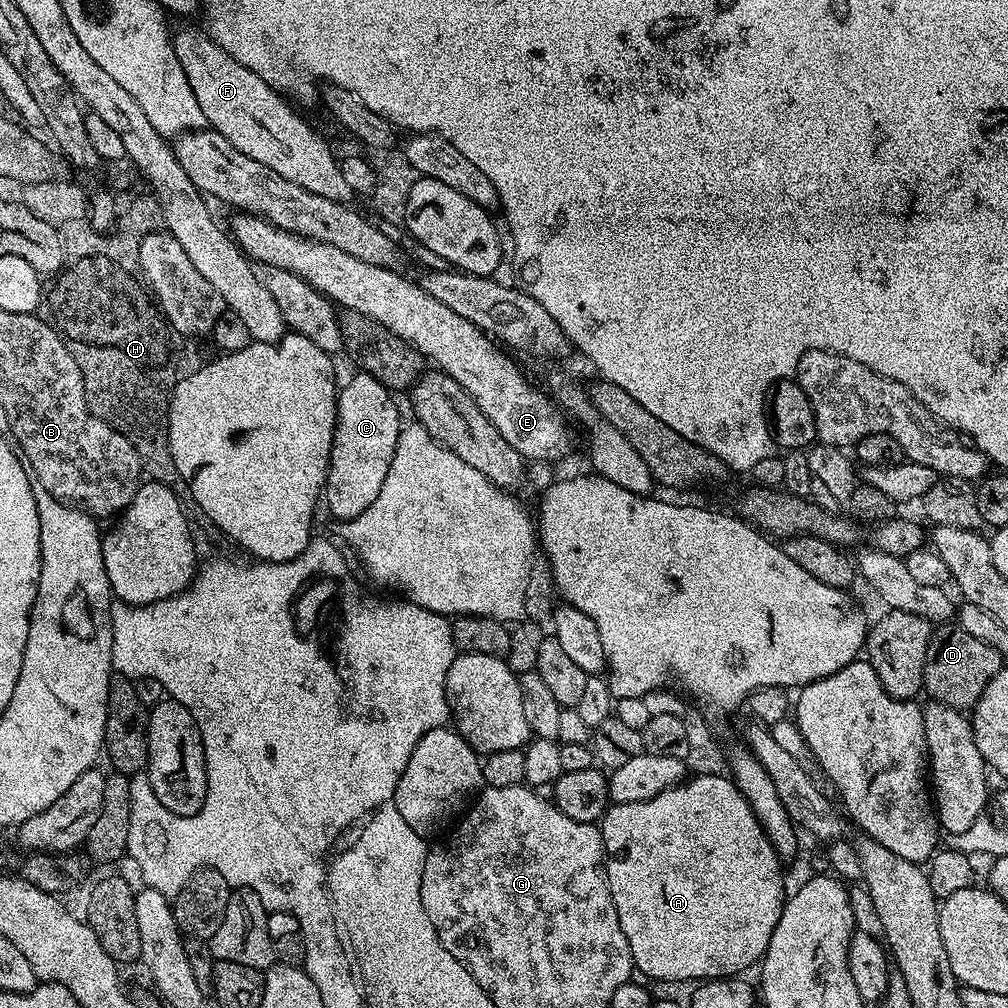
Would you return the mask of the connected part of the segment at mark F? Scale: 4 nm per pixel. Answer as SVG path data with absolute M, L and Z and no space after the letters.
M180 28L176 32L175 29L171 39L187 84L194 90L205 123L213 131L222 134L248 158L269 166L286 182L294 182L294 186L302 186L302 190L310 190L310 194L341 202L353 199L350 185L342 178L337 153L332 153L331 146L291 108L273 85L230 58L207 31Z

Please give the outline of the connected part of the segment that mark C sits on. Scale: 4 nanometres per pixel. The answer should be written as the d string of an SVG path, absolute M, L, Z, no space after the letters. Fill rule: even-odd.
M357 371L350 384L339 389L336 397L336 429L330 450L328 473L322 489L322 504L337 522L353 520L378 498L390 462L398 446L402 421L393 393L369 372Z

